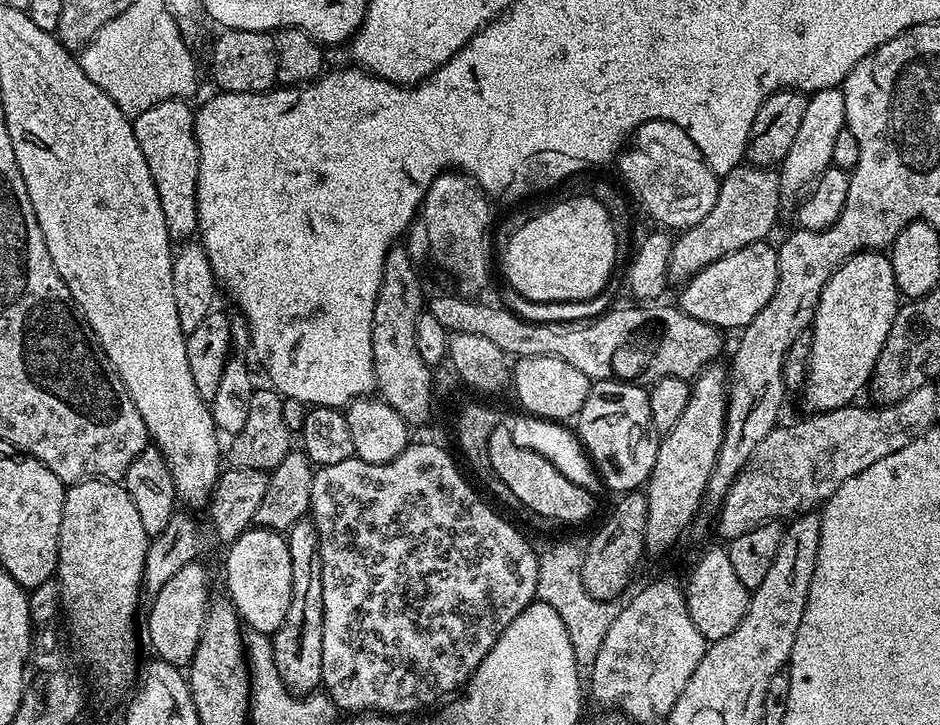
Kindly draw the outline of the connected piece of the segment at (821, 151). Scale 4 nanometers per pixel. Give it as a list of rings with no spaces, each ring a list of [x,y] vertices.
[[[839,87],[818,90],[808,96],[806,110],[798,126],[798,134],[794,137],[790,150],[786,150],[786,158],[778,165],[781,201],[799,201],[820,175],[832,167],[834,138],[838,138],[838,134],[845,131],[845,118],[844,93]]]

